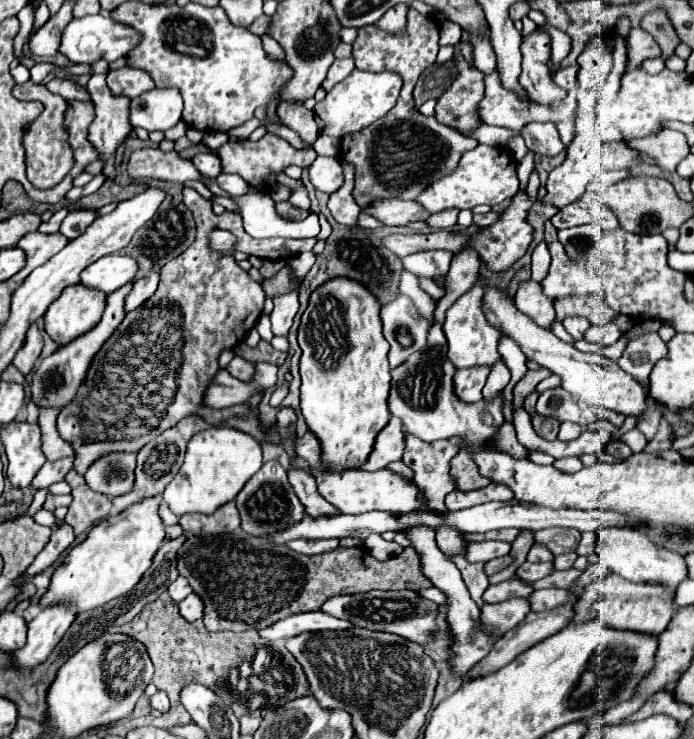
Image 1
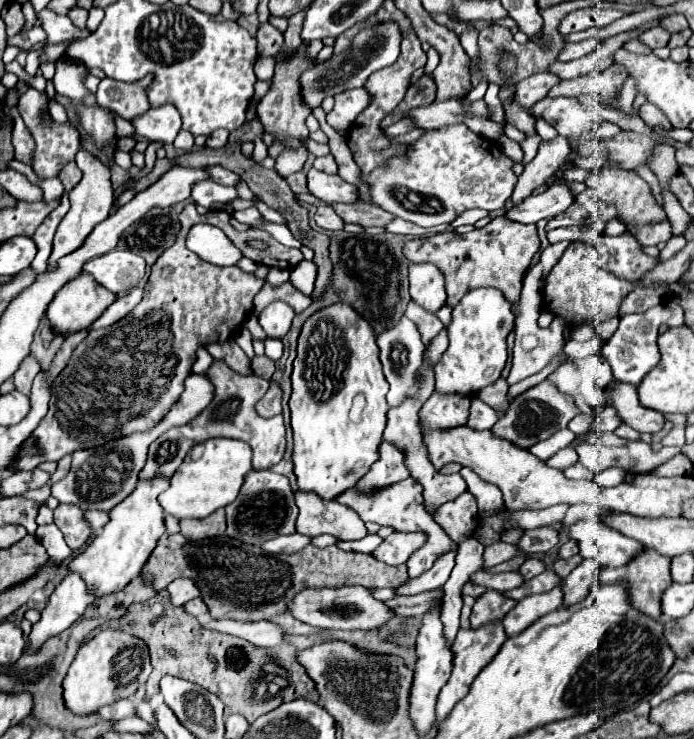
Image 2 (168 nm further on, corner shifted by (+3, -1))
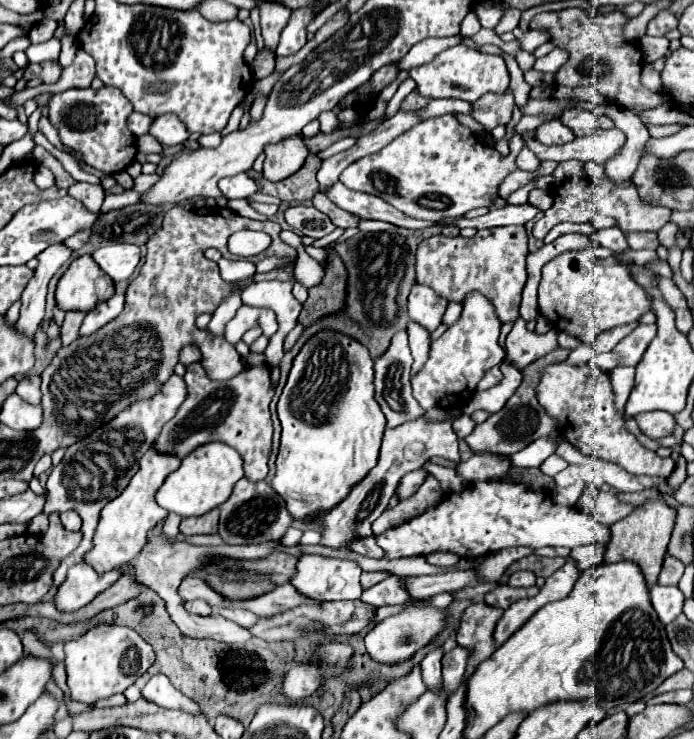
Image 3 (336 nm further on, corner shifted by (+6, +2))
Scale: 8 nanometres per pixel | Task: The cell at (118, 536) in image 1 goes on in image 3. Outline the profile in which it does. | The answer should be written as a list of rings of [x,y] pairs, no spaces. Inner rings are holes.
[[[148,450],[142,456],[140,470],[132,476],[126,490],[102,508],[100,522],[94,534],[94,546],[84,556],[86,564],[90,564],[96,572],[104,574],[104,572],[110,572],[112,568],[124,566],[126,562],[130,562],[134,556],[142,552],[144,542],[148,542],[148,532],[168,516],[168,512],[156,504],[154,494],[162,486],[166,476],[174,472],[178,466],[180,466],[180,458],[176,456],[162,456],[154,450]]]

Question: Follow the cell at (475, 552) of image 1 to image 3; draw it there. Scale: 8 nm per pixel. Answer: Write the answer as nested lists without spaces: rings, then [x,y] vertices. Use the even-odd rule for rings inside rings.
[[[436,646],[436,650],[430,650],[426,658],[422,660],[422,676],[428,686],[428,690],[438,690],[440,688],[440,672],[442,672],[442,646]]]

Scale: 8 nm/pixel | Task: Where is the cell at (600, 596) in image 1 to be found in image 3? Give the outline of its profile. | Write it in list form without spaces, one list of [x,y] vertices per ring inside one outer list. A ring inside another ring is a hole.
[[[662,498],[650,500],[648,504],[636,508],[628,518],[610,526],[612,538],[610,538],[610,544],[608,544],[606,554],[604,554],[604,564],[620,562],[620,560],[634,562],[642,570],[642,574],[646,578],[646,586],[648,588],[656,586],[664,556],[666,556],[668,540],[670,540],[670,534],[672,534],[672,528],[674,528],[674,518],[676,518],[674,510],[668,508]]]

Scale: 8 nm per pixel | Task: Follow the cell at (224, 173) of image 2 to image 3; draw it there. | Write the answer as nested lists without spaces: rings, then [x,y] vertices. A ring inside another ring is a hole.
[[[236,174],[236,176],[230,176],[230,178],[222,178],[218,182],[218,188],[230,200],[232,198],[248,198],[250,194],[254,194],[258,190],[256,182],[252,178],[248,178],[246,174]]]

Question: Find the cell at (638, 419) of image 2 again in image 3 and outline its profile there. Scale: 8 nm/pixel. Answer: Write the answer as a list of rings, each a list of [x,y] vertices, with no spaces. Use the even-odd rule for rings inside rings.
[[[644,412],[640,416],[634,416],[634,420],[638,422],[640,430],[654,440],[672,434],[674,428],[674,416],[668,412]]]

